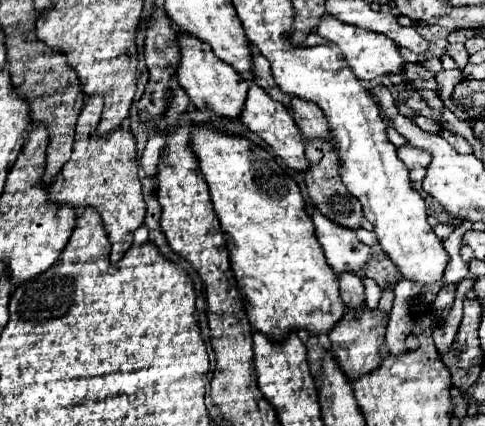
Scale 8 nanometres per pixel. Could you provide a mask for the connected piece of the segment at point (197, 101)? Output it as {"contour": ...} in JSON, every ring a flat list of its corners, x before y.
{"contour":[[177,32,177,46,181,52,181,60,177,66,177,78,181,88,187,92,191,102,197,108,205,108,215,112,215,116,227,116,227,118,239,118,247,90,251,86,251,80,243,80,239,72,235,72,229,64,213,56,213,50,203,40,187,34]]}

